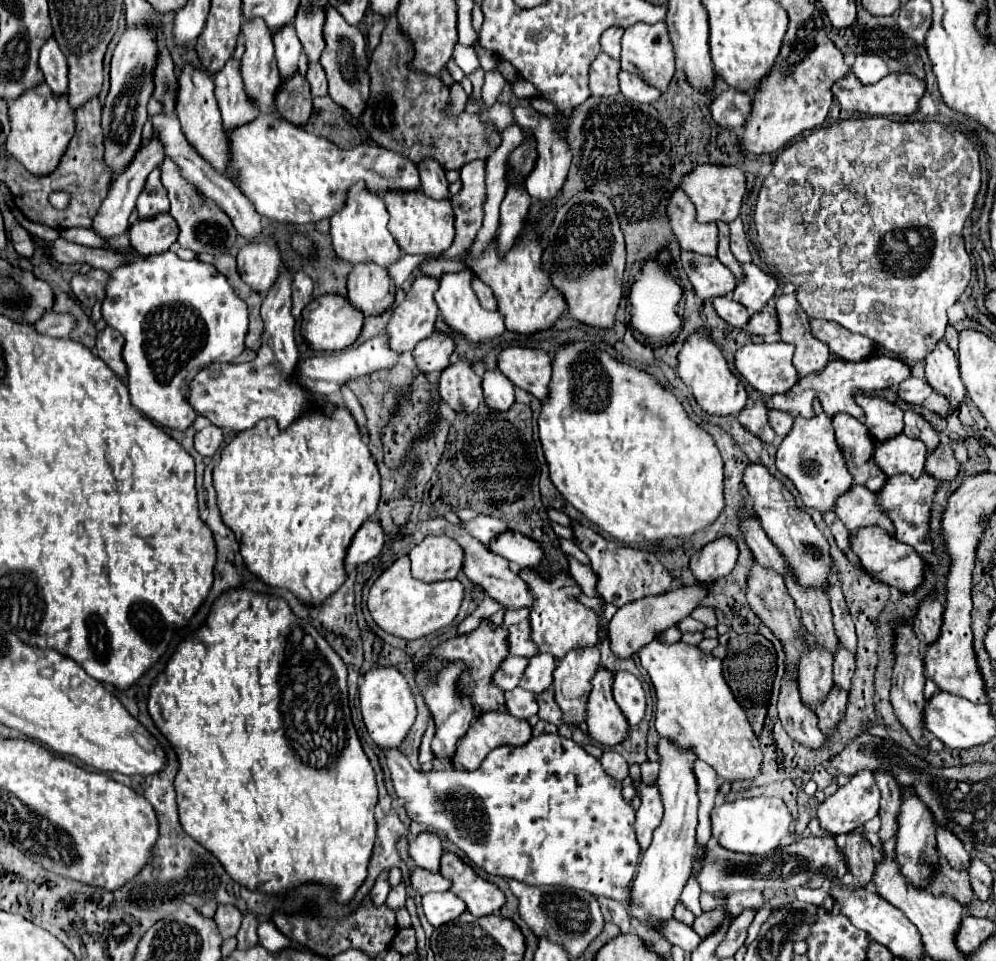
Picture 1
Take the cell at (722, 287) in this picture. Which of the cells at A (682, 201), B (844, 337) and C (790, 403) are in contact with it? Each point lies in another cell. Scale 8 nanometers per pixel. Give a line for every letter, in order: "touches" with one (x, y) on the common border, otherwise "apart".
A: touches (698, 253)
B: apart
C: apart

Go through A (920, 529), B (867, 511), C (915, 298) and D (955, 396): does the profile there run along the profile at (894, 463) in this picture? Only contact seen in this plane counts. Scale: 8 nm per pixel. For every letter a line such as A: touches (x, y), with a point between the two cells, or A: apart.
A: touches (906, 473)
B: apart
C: apart
D: apart

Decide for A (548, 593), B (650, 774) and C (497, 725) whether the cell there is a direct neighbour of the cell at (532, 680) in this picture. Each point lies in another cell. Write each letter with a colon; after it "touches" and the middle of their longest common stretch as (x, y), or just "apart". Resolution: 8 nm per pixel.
A: touches (550, 654)
B: apart
C: apart

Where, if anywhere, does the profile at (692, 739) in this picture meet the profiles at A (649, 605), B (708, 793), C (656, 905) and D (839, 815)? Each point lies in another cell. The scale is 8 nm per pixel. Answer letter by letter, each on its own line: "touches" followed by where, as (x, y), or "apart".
A: touches (648, 643)
B: touches (711, 767)
C: touches (680, 746)
D: apart

